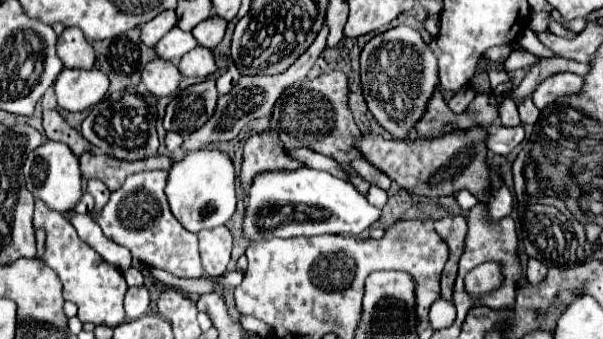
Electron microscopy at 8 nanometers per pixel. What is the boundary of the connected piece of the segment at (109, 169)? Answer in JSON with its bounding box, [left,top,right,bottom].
[80,153,170,191]

